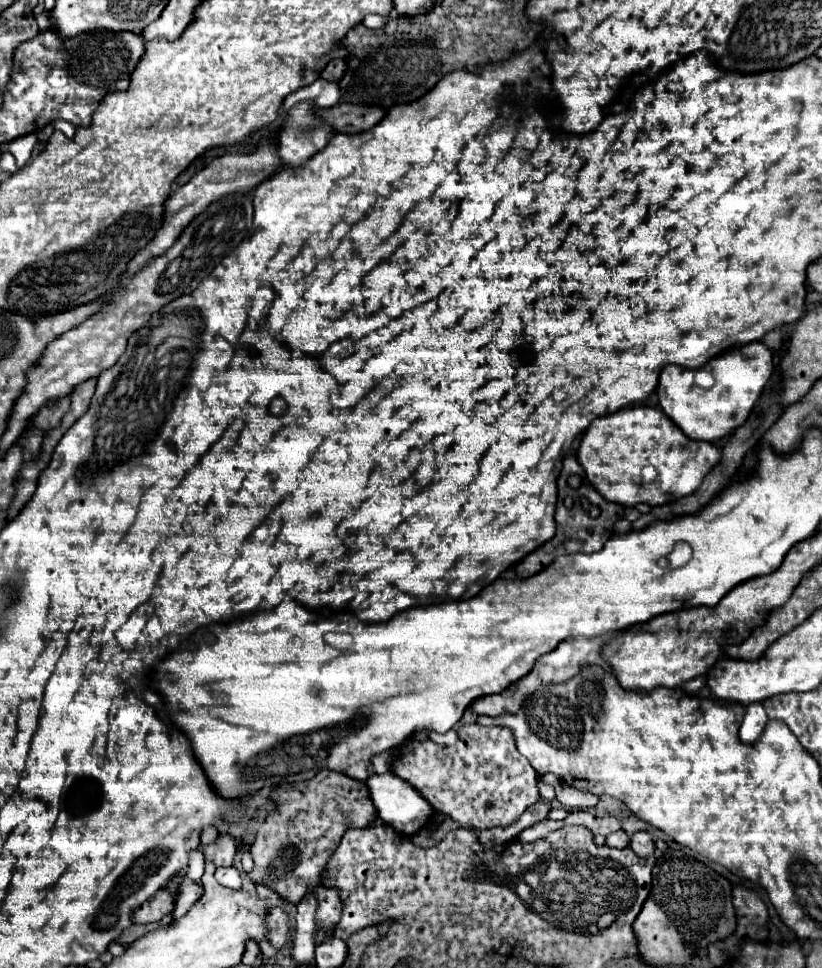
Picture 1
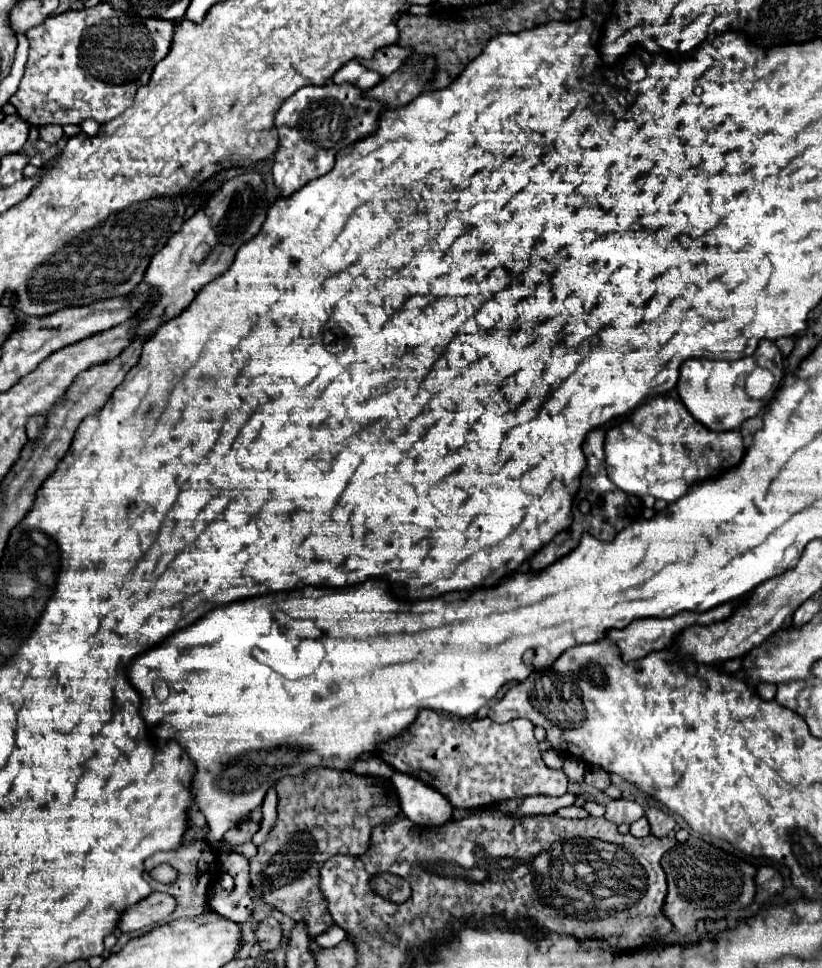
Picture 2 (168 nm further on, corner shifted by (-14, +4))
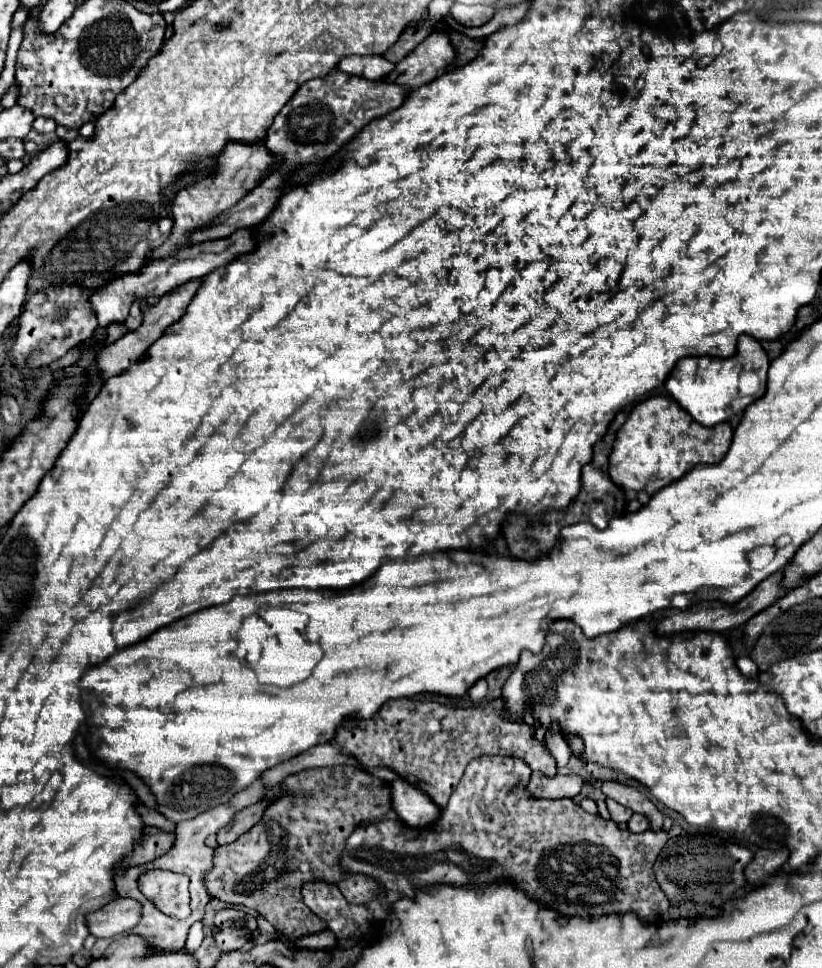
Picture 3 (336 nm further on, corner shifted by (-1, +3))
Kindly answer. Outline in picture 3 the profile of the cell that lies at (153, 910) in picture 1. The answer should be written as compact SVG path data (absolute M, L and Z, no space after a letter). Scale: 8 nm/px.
M117 898L103 908L89 912L85 924L95 938L113 938L129 932L139 922L139 902L131 898Z

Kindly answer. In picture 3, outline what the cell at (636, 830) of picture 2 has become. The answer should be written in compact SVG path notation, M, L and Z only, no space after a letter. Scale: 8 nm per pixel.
M633 814L631 820L629 820L629 830L631 832L645 832L651 828L651 820L647 816L641 816L641 814Z

